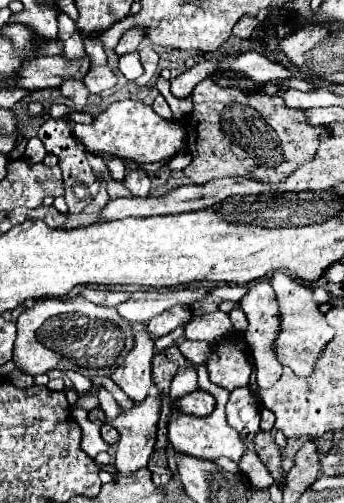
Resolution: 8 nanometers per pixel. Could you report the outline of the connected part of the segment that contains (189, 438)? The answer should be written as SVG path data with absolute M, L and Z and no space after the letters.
M206 365L197 368L199 387L215 398L215 411L207 417L195 417L195 415L185 415L185 413L171 413L171 419L167 423L167 439L173 445L175 451L195 455L201 459L217 459L217 457L229 457L231 461L239 461L241 455L245 453L245 445L239 439L237 431L233 431L227 421L225 421L225 403L229 399L230 393L223 391L221 387L213 384L209 380Z

